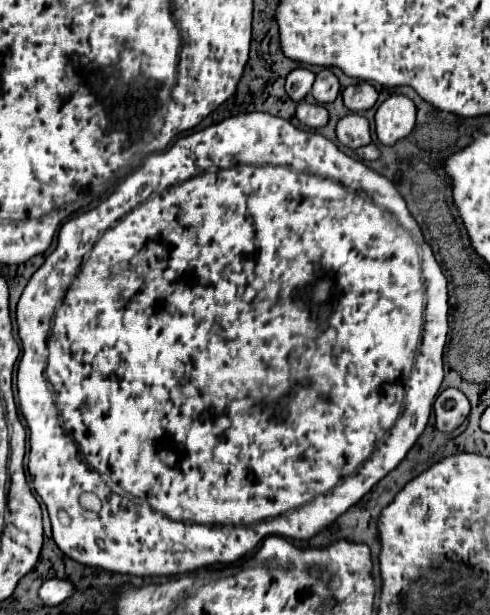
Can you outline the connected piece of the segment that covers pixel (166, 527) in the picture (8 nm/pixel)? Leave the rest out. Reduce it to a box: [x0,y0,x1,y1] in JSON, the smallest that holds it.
[16,112,450,576]

